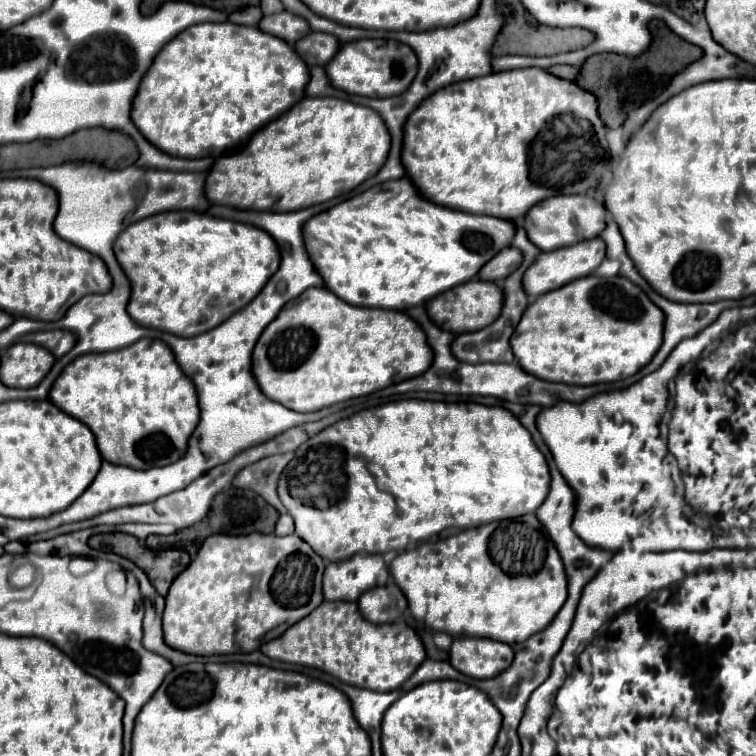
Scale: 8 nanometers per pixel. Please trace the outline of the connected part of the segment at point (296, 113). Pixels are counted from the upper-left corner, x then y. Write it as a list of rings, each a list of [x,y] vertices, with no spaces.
[[[305,97],[281,119],[265,125],[243,151],[217,157],[207,173],[205,195],[211,203],[253,211],[299,211],[315,203],[345,195],[379,173],[389,155],[391,135],[377,111],[337,97]]]

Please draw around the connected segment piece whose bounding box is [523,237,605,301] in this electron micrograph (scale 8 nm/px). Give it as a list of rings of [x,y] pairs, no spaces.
[[[601,237],[587,239],[585,243],[577,243],[573,247],[563,247],[561,251],[541,253],[537,257],[537,261],[529,267],[529,271],[525,271],[525,277],[523,277],[523,287],[529,293],[529,301],[535,301],[539,295],[553,291],[553,289],[559,289],[565,283],[571,283],[573,279],[591,275],[601,265],[603,259],[605,259],[605,241]]]

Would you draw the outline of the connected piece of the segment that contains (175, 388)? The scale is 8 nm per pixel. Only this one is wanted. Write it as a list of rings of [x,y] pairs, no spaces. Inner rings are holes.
[[[139,339],[117,355],[89,353],[73,359],[53,383],[51,403],[93,431],[97,447],[109,463],[133,469],[175,463],[185,455],[187,441],[199,423],[193,381],[181,371],[163,341]]]

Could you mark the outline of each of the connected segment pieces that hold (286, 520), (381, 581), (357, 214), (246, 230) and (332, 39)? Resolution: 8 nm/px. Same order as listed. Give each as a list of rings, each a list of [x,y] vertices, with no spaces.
[[[281,515],[279,517],[275,533],[277,535],[289,535],[289,533],[293,533],[293,519],[291,519],[291,515]]]
[[[353,555],[349,561],[327,563],[323,595],[327,601],[357,601],[371,587],[385,585],[389,577],[381,555]]]
[[[409,177],[379,183],[333,209],[311,217],[303,227],[307,253],[335,295],[341,295],[341,299],[359,307],[389,307],[395,311],[425,305],[433,297],[471,281],[489,259],[511,245],[513,235],[515,225],[511,221],[463,213],[421,197]]]
[[[165,211],[141,219],[117,237],[113,251],[131,281],[131,301],[127,305],[129,315],[143,327],[181,337],[211,331],[229,319],[229,315],[241,311],[261,293],[261,287],[265,287],[281,263],[277,243],[269,239],[269,233],[259,227],[249,227],[249,223],[237,223],[199,211]]]
[[[313,31],[307,37],[303,37],[295,47],[303,57],[303,61],[307,61],[307,65],[313,67],[313,65],[327,65],[327,59],[331,59],[339,51],[341,41],[331,33]]]

